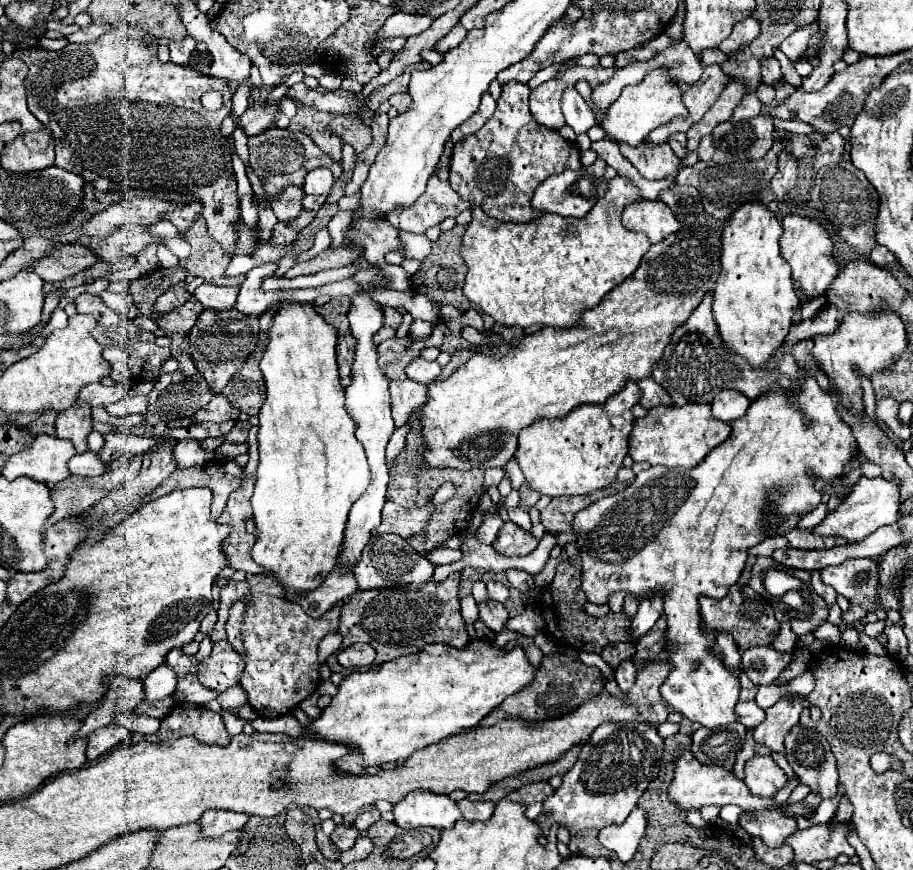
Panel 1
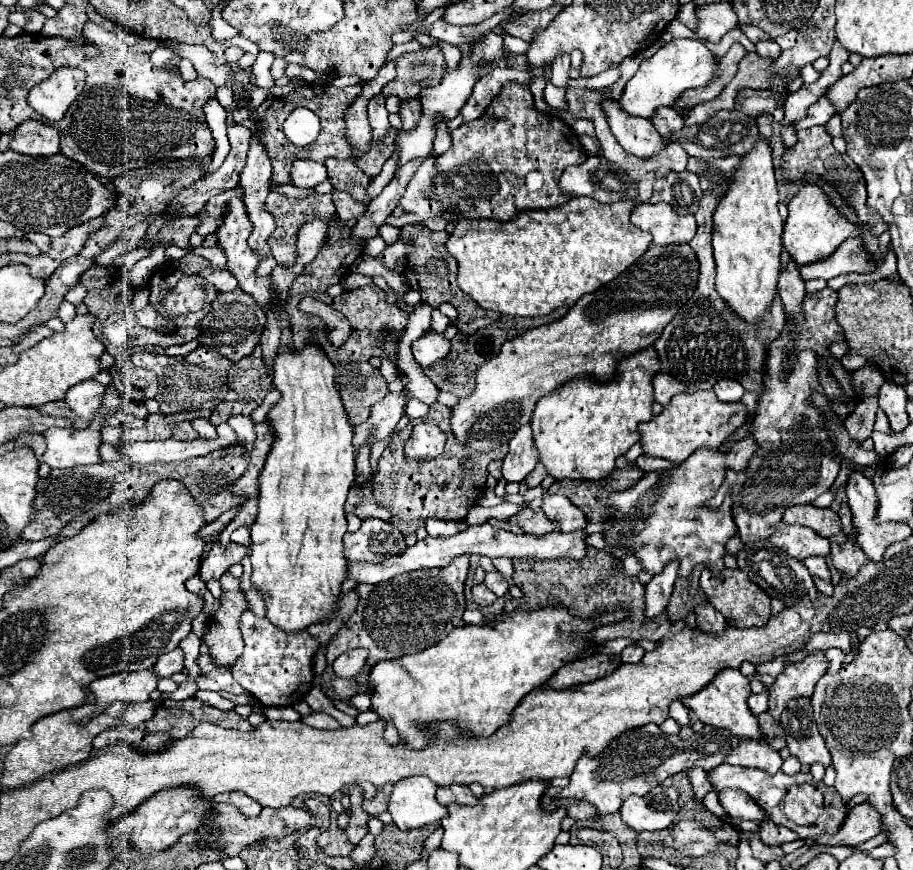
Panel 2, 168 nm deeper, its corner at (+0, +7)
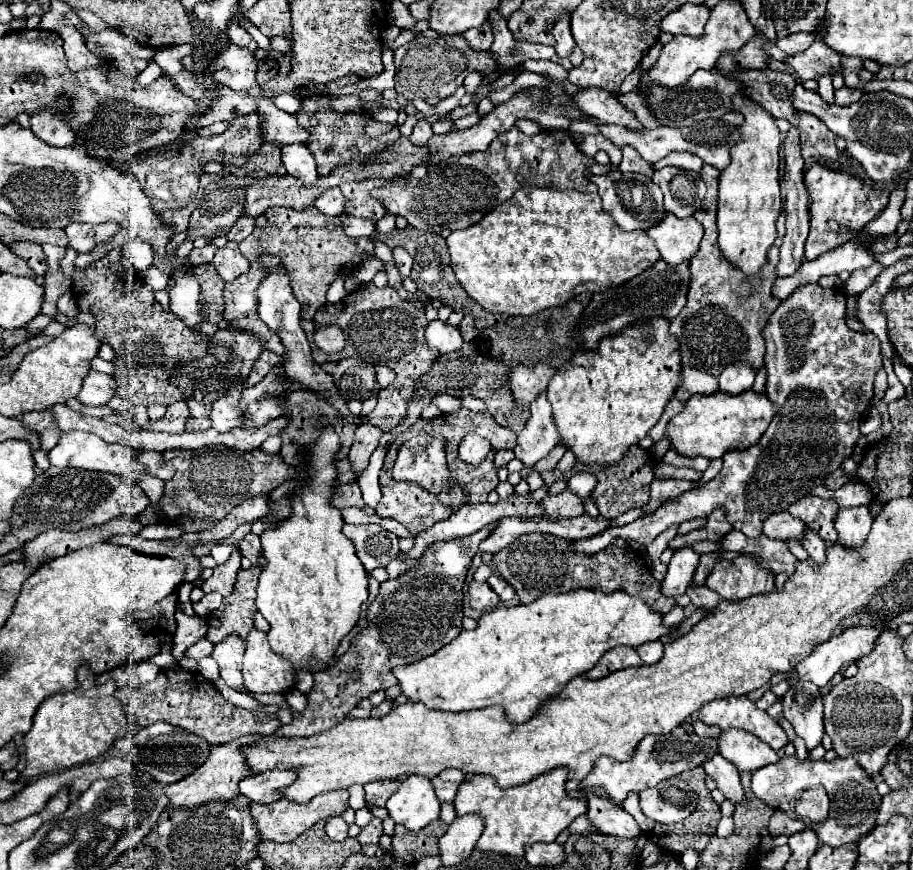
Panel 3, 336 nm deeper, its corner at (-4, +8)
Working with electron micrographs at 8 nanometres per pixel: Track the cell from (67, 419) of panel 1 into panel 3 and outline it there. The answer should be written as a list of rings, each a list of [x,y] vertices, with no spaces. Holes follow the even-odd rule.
[[[91,371],[83,379],[83,387],[77,393],[77,399],[89,407],[101,407],[101,405],[107,405],[107,401],[115,395],[115,389],[117,389],[117,385],[115,385],[113,377]]]

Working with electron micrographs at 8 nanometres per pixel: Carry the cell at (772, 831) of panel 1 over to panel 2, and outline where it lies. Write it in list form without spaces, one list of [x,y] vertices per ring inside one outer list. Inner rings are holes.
[[[725,788],[723,792],[717,792],[721,806],[725,808],[725,812],[733,818],[741,818],[741,820],[767,820],[767,816],[763,814],[763,810],[755,804],[755,800],[751,800],[751,796],[747,796],[745,792],[739,790],[731,790]]]

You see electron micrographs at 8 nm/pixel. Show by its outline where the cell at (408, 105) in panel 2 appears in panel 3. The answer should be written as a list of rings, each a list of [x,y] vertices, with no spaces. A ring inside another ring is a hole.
[[[419,119],[417,121],[417,125],[413,127],[413,133],[411,133],[411,143],[413,145],[419,145],[419,147],[423,147],[423,143],[427,143],[427,139],[433,135],[433,131],[431,131],[431,123],[427,121],[427,119]]]

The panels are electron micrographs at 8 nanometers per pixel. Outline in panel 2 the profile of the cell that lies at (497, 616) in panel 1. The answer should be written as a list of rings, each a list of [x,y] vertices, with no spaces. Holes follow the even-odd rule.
[[[477,584],[477,586],[473,586],[473,588],[471,588],[471,594],[473,594],[473,602],[475,602],[477,606],[481,606],[481,608],[493,604],[495,598],[497,598],[491,590],[487,590],[485,584]]]

